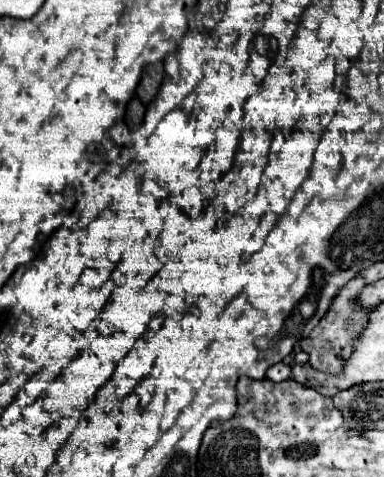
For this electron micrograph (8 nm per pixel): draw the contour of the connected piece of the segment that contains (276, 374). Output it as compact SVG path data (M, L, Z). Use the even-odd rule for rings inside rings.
M277 363L277 365L269 367L269 371L267 371L267 379L275 381L275 383L281 383L281 381L285 381L289 377L291 377L291 367L285 365L285 363Z

